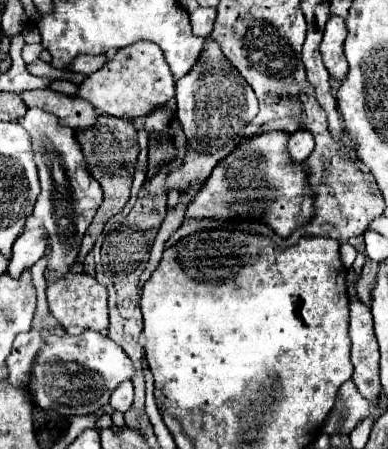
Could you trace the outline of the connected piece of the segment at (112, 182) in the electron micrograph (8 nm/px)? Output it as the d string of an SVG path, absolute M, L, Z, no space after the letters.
M101 115L91 127L77 131L77 141L83 147L87 165L91 175L101 183L103 191L105 191L105 199L101 209L97 211L91 227L87 229L87 233L91 235L101 235L105 223L123 211L123 207L129 201L129 187L133 181L133 171L135 171L135 163L137 163L137 155L139 155L139 145L137 145L137 129L129 119L117 119L111 115Z

